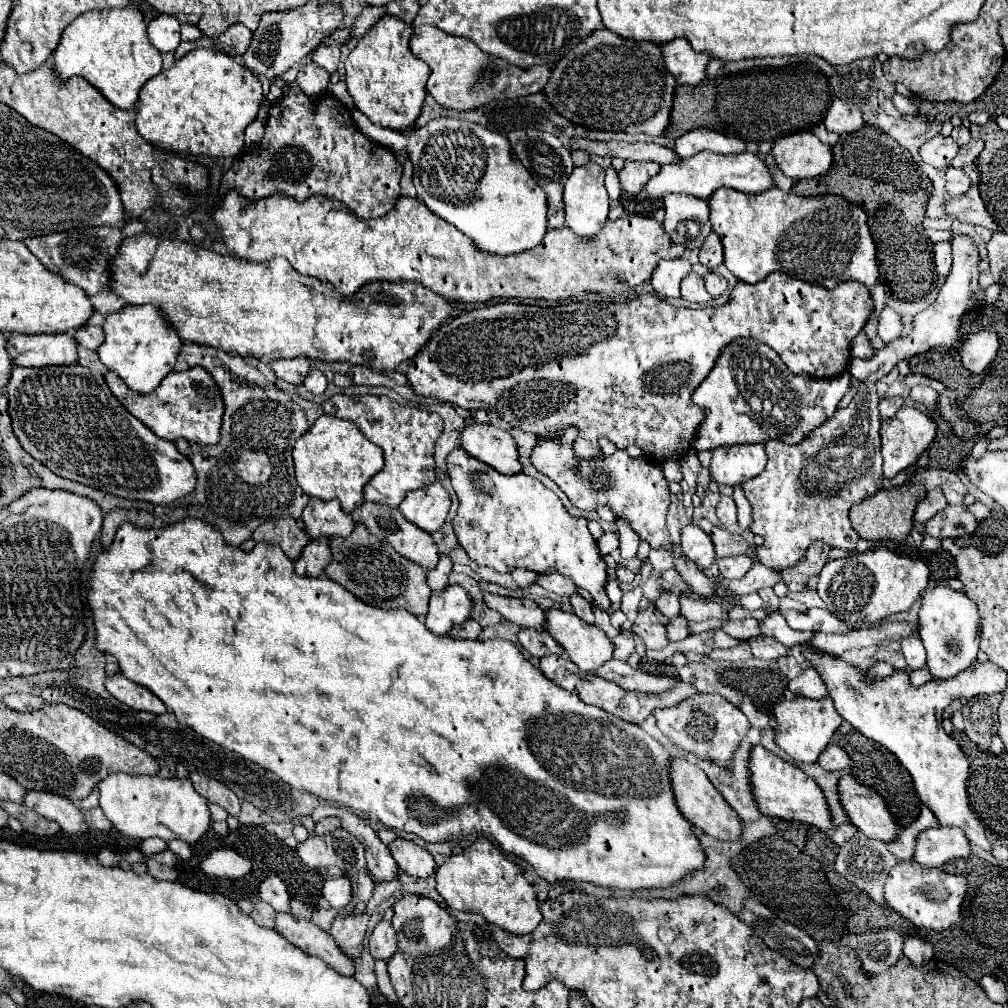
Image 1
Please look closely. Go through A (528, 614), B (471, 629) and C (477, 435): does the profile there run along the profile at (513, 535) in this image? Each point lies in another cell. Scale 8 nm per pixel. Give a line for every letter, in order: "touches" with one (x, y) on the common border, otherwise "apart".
A: apart
B: apart
C: touches (487, 463)

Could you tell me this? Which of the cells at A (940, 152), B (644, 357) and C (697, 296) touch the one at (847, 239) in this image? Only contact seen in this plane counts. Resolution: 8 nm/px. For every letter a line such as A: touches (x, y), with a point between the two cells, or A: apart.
A: apart
B: touches (807, 281)
C: apart

